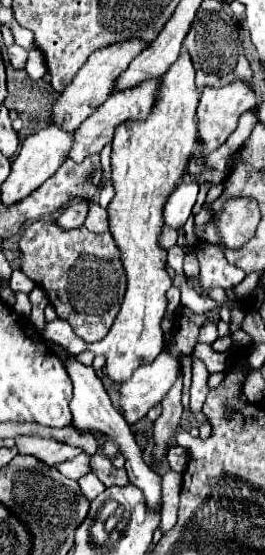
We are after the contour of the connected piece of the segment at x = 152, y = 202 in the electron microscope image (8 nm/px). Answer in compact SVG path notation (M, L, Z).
M182 50L180 58L174 62L174 66L170 66L170 70L162 76L158 102L156 102L150 118L146 118L142 122L120 124L114 134L112 184L114 184L116 194L114 194L112 202L108 204L108 214L110 214L110 232L116 240L116 246L120 250L122 264L124 264L124 270L128 276L128 288L126 288L122 308L116 316L116 322L112 324L106 338L100 342L86 343L74 334L68 322L60 318L46 322L45 328L41 332L45 341L60 344L74 355L87 350L94 354L102 354L106 358L106 374L108 374L110 382L118 384L118 386L124 384L134 374L136 368L152 364L154 358L164 350L162 320L164 320L166 306L168 306L166 292L172 286L172 278L166 270L166 248L160 246L160 236L162 236L162 226L164 226L164 204L188 172L188 160L194 152L196 138L198 138L198 118L196 118L198 98L200 98L200 94L196 92L196 84L194 84L194 66L192 66L192 60L188 58L188 52Z

